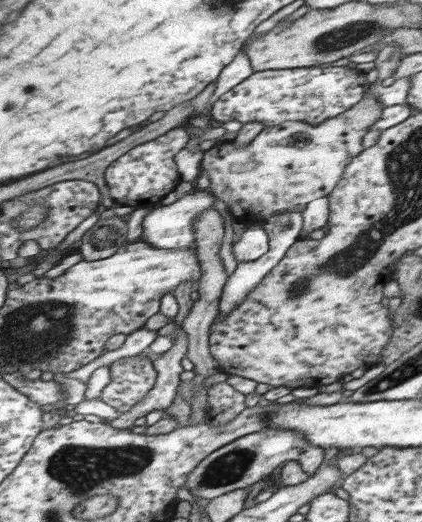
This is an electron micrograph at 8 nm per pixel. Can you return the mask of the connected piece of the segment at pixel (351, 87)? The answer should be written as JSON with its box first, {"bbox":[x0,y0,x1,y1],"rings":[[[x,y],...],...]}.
{"bbox":[208,67,370,128],"rings":[[[304,67],[253,72],[242,83],[213,100],[208,111],[216,122],[258,122],[272,128],[284,122],[319,125],[355,107],[370,84],[363,72],[346,67]]]}

